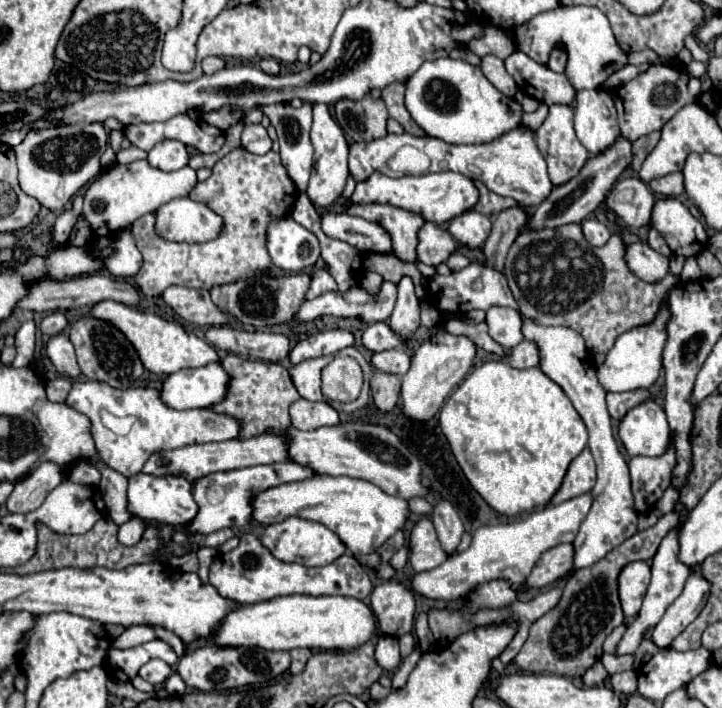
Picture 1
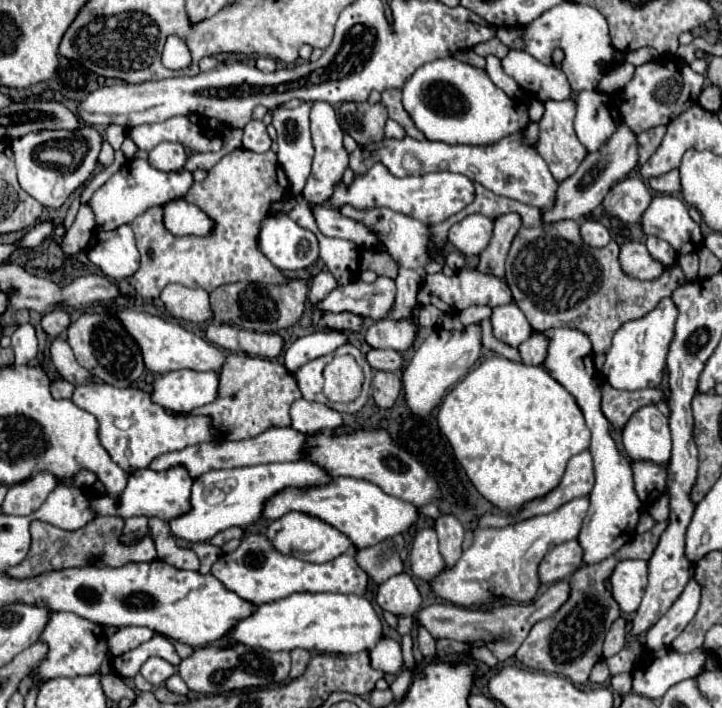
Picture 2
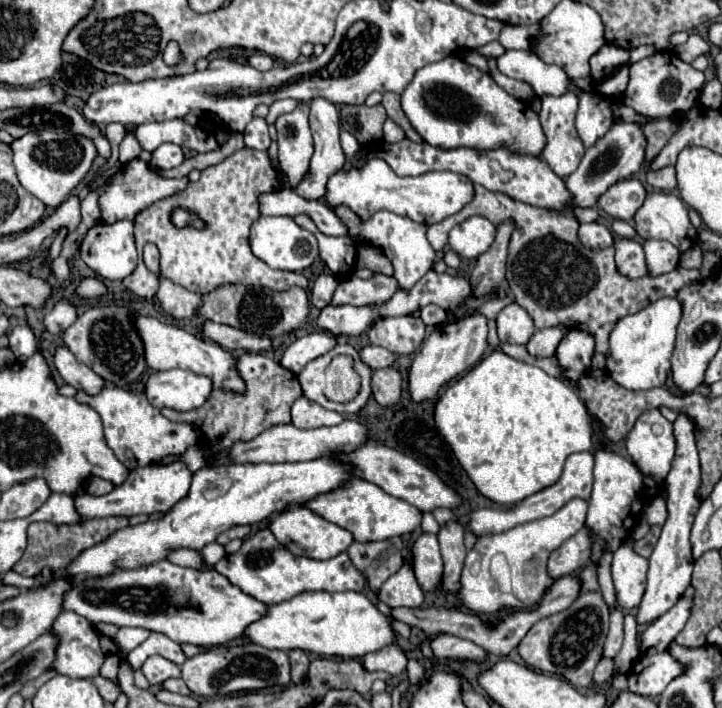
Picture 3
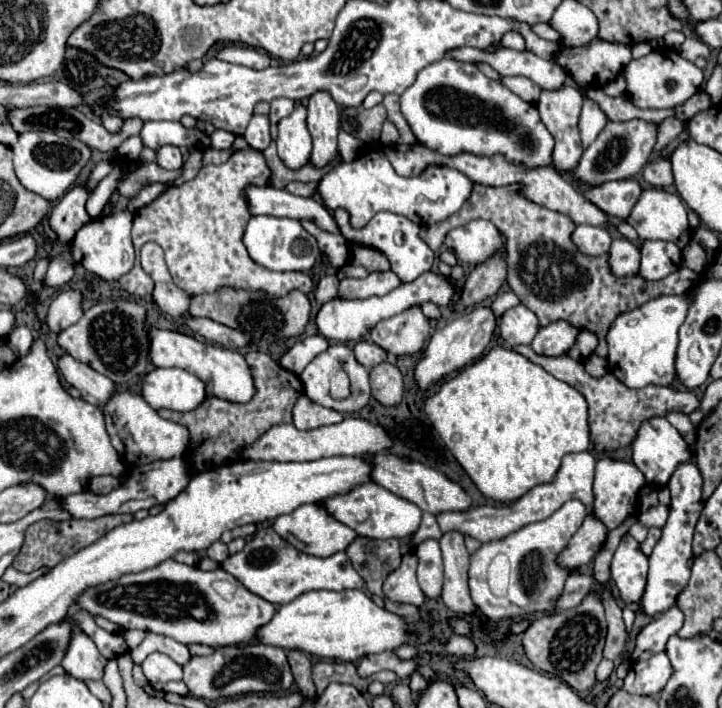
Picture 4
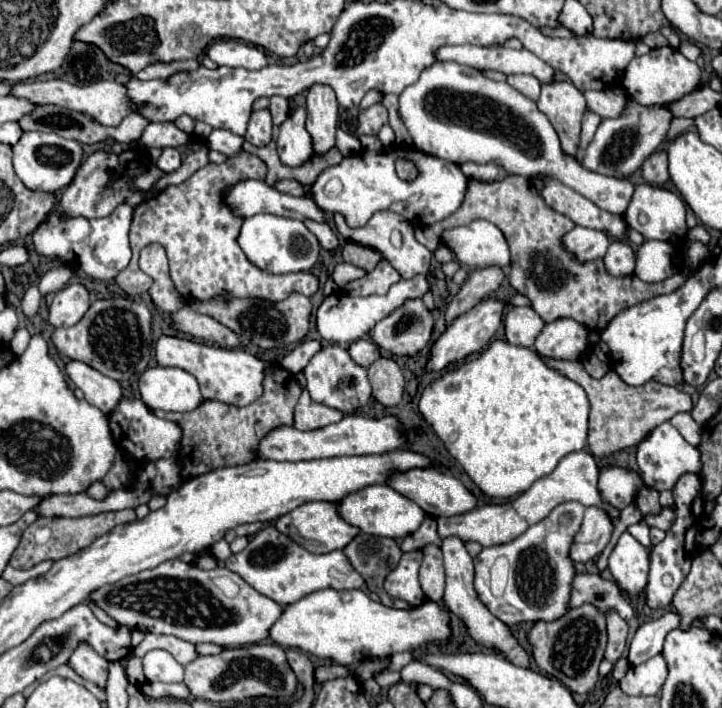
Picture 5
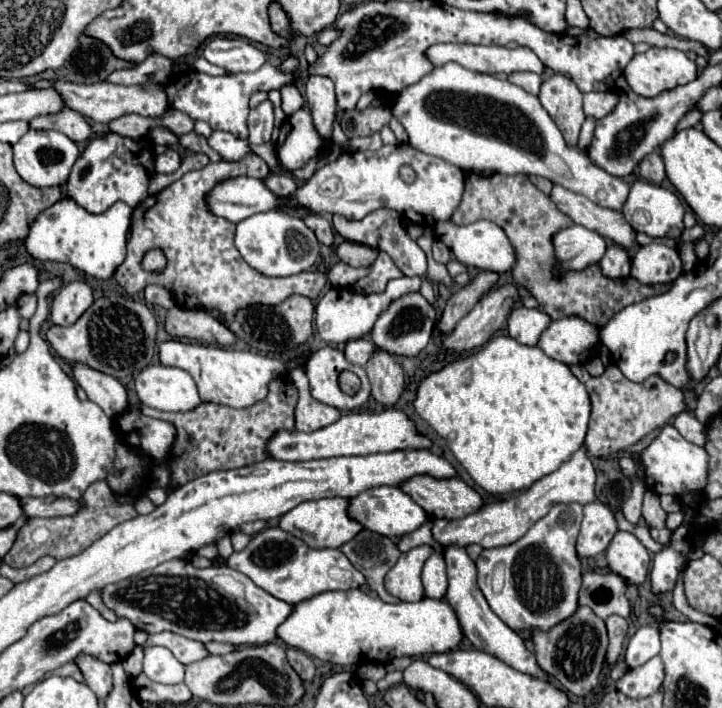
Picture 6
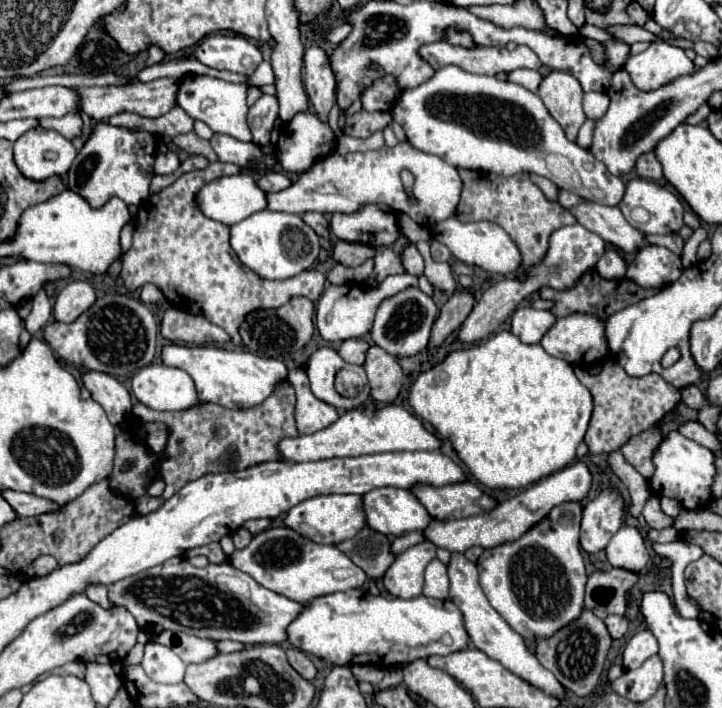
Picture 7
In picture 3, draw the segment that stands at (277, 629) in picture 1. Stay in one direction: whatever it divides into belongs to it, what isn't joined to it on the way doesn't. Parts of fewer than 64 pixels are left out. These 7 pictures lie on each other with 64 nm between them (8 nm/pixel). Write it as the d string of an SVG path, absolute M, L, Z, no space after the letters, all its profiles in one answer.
M302 592L292 600L270 606L268 614L248 626L246 638L270 650L306 650L318 656L340 656L340 658L362 658L368 652L376 652L384 646L396 644L396 634L392 628L392 616L384 616L362 592Z

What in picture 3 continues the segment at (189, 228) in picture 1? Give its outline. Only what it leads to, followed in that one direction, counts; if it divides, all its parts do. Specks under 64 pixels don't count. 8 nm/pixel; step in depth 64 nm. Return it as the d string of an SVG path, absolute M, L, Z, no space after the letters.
M174 210L172 222L176 222L176 226L186 226L186 224L196 226L196 228L202 228L202 226L204 226L204 224L200 222L200 218L196 218L194 214L188 214L186 210Z

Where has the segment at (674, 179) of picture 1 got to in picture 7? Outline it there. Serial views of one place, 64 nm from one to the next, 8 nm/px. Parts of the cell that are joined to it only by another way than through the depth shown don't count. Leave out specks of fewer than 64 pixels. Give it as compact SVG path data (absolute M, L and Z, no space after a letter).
M646 152L638 158L636 172L640 178L646 178L646 180L660 180L662 178L662 166L656 160L654 152Z

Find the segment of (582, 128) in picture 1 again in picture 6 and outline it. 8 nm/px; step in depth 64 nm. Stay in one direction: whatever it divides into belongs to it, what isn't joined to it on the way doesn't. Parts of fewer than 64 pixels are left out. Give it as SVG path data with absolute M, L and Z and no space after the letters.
M586 118L586 122L582 124L582 130L580 130L580 140L578 140L578 148L580 150L586 150L590 146L594 128L596 128L596 120L594 118Z

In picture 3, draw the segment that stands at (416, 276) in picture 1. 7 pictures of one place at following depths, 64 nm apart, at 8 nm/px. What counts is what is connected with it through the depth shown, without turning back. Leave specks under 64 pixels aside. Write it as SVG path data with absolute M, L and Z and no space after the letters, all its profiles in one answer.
M358 244L356 246L356 266L358 268L368 268L372 272L388 274L388 276L394 274L392 264L384 256L384 252L380 252L380 248L374 248L370 244Z

